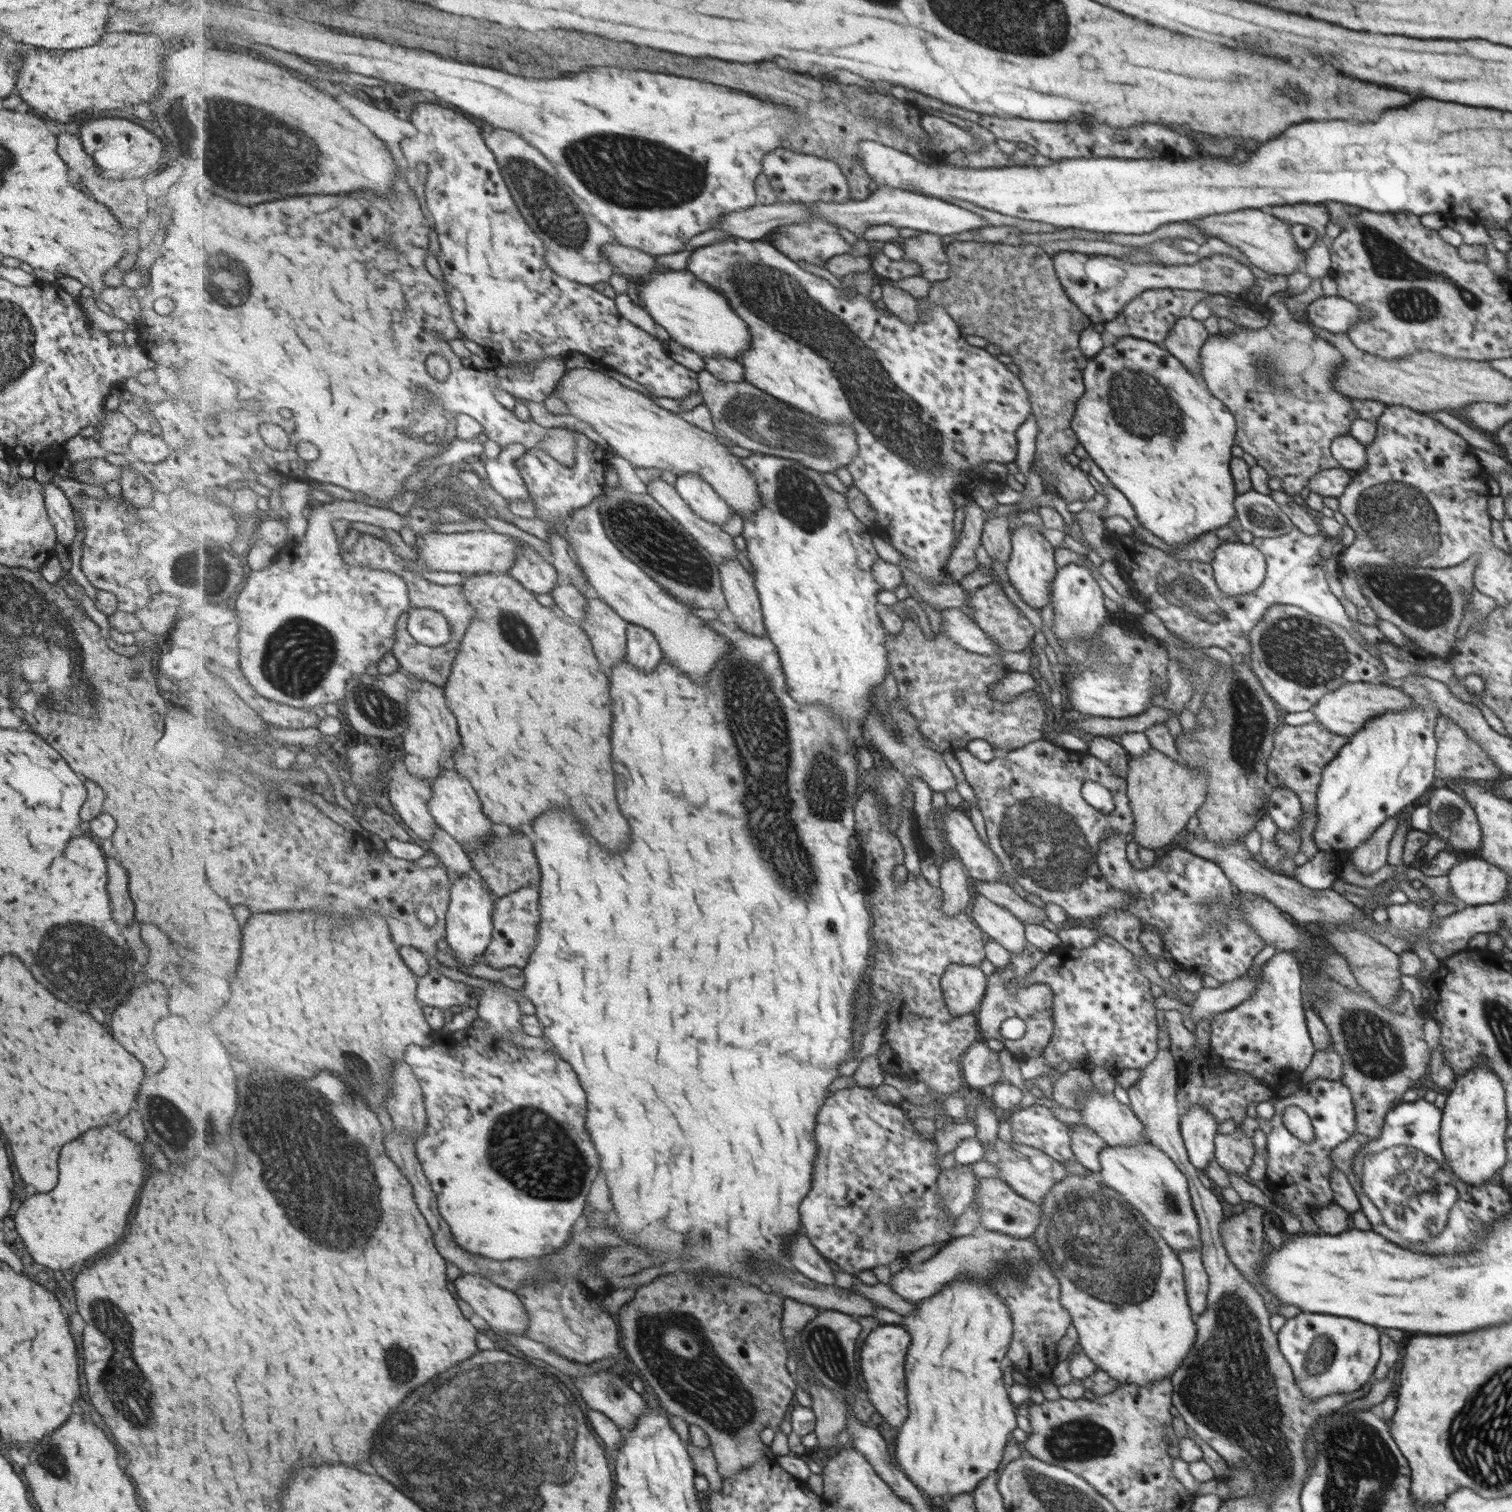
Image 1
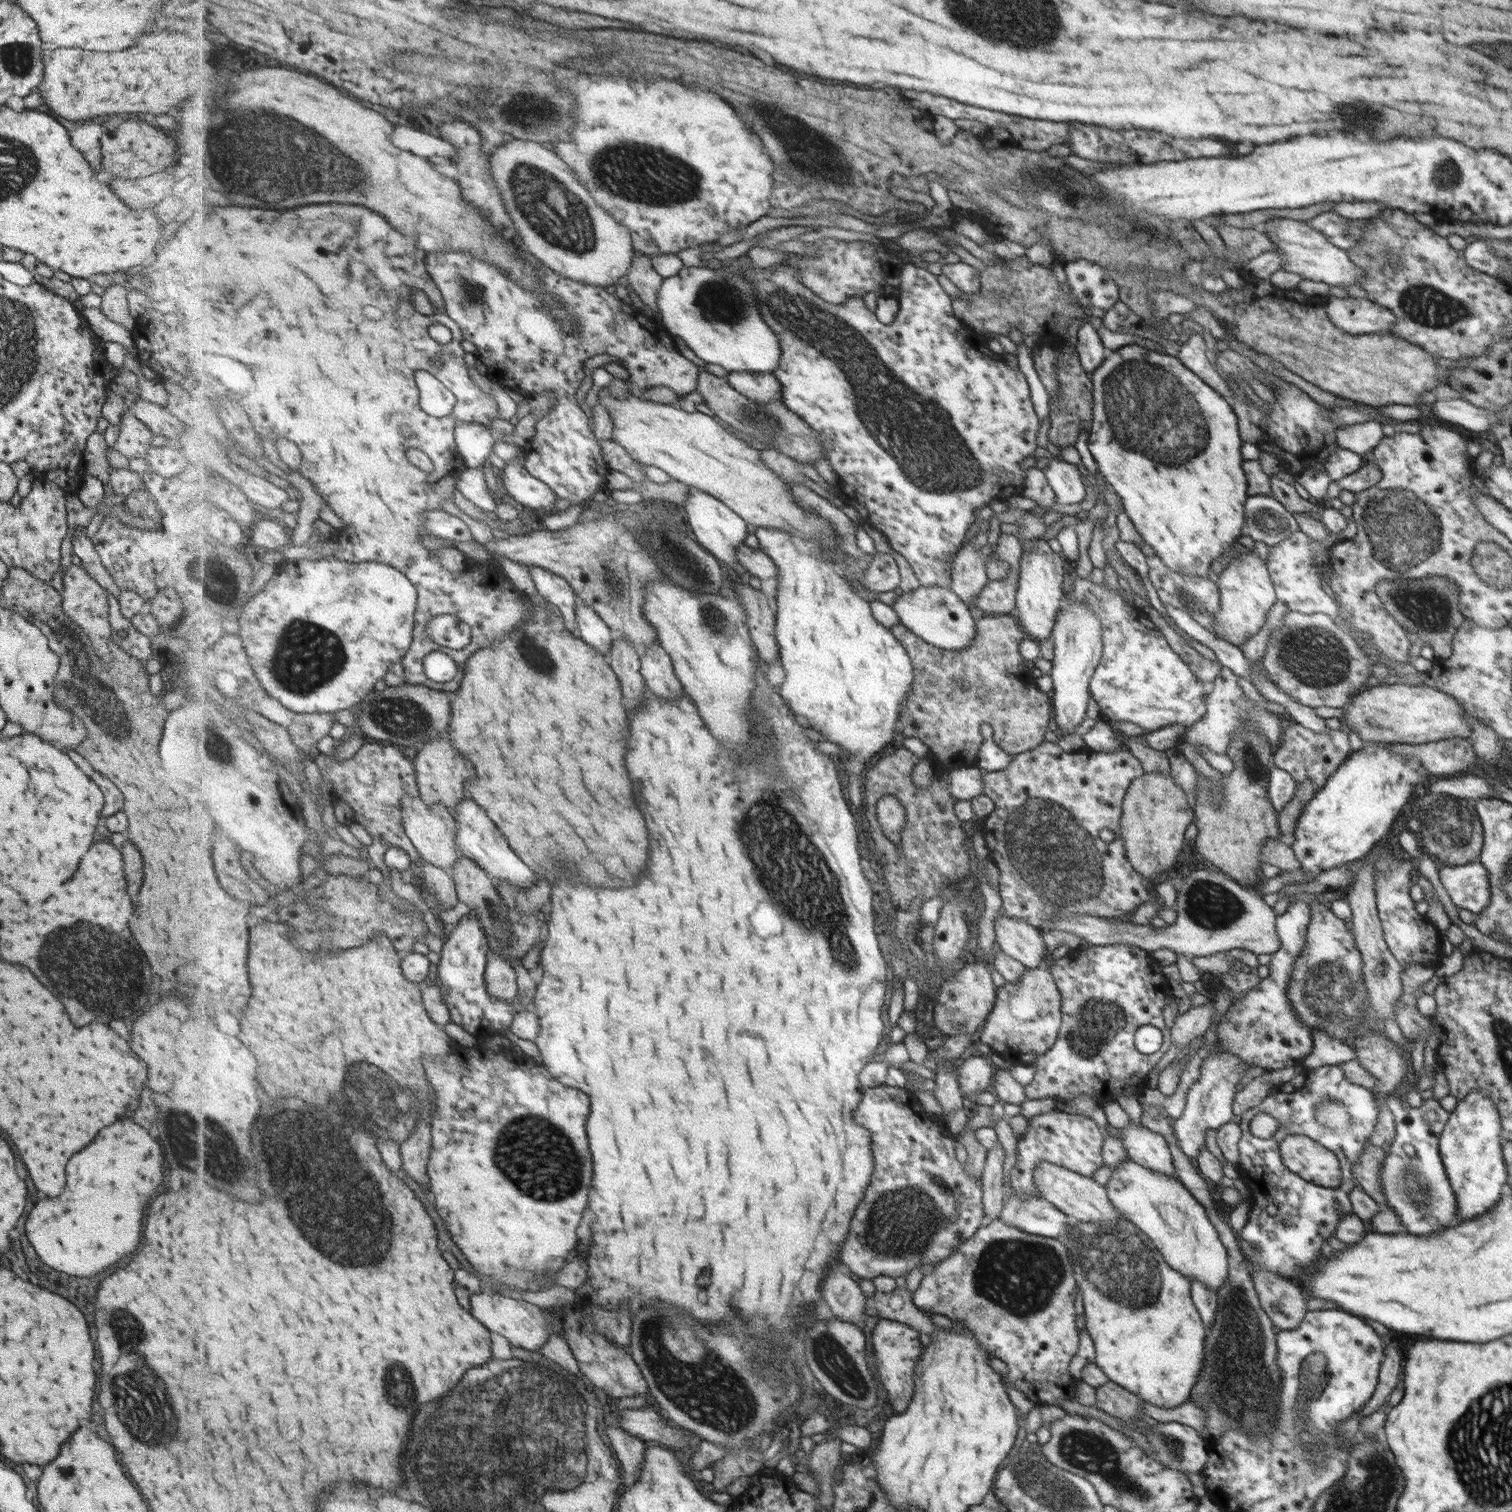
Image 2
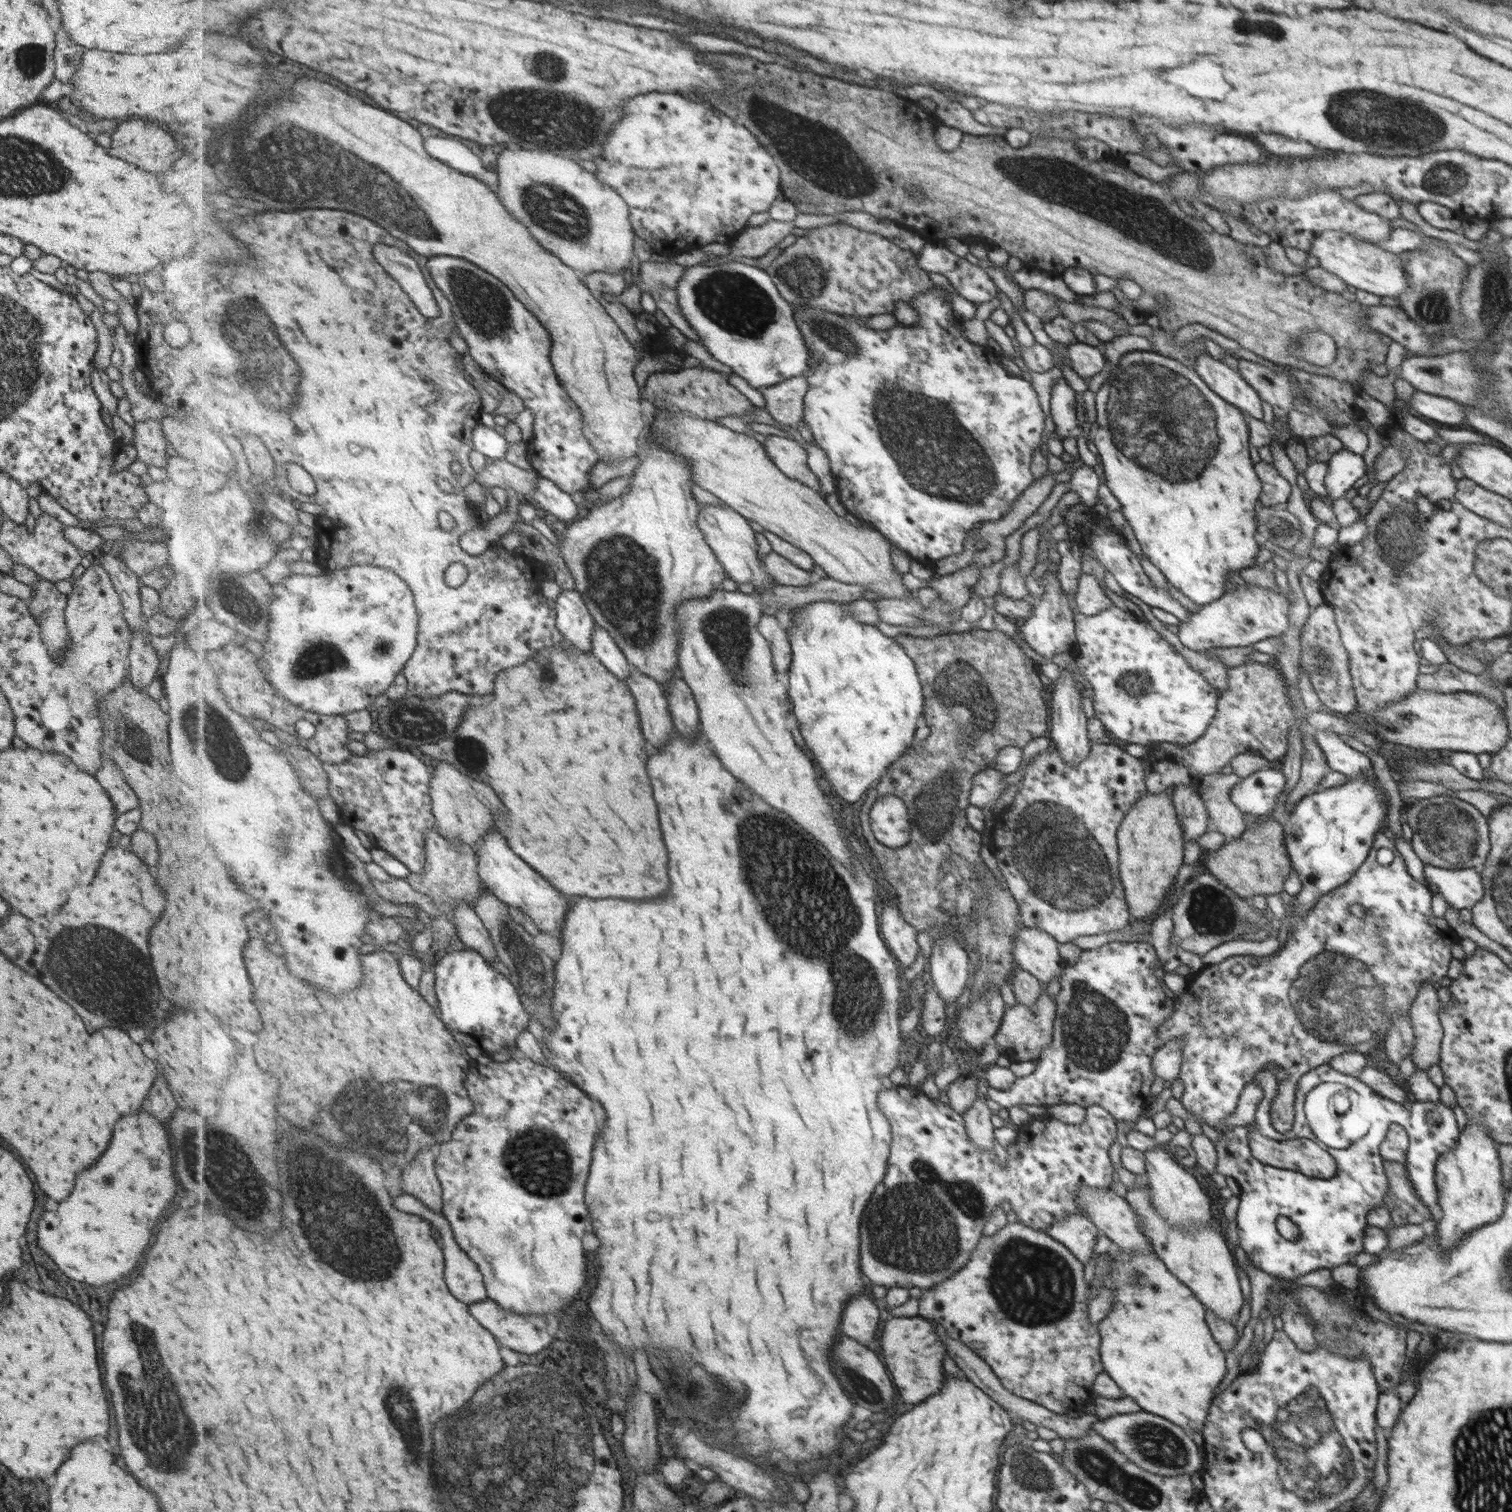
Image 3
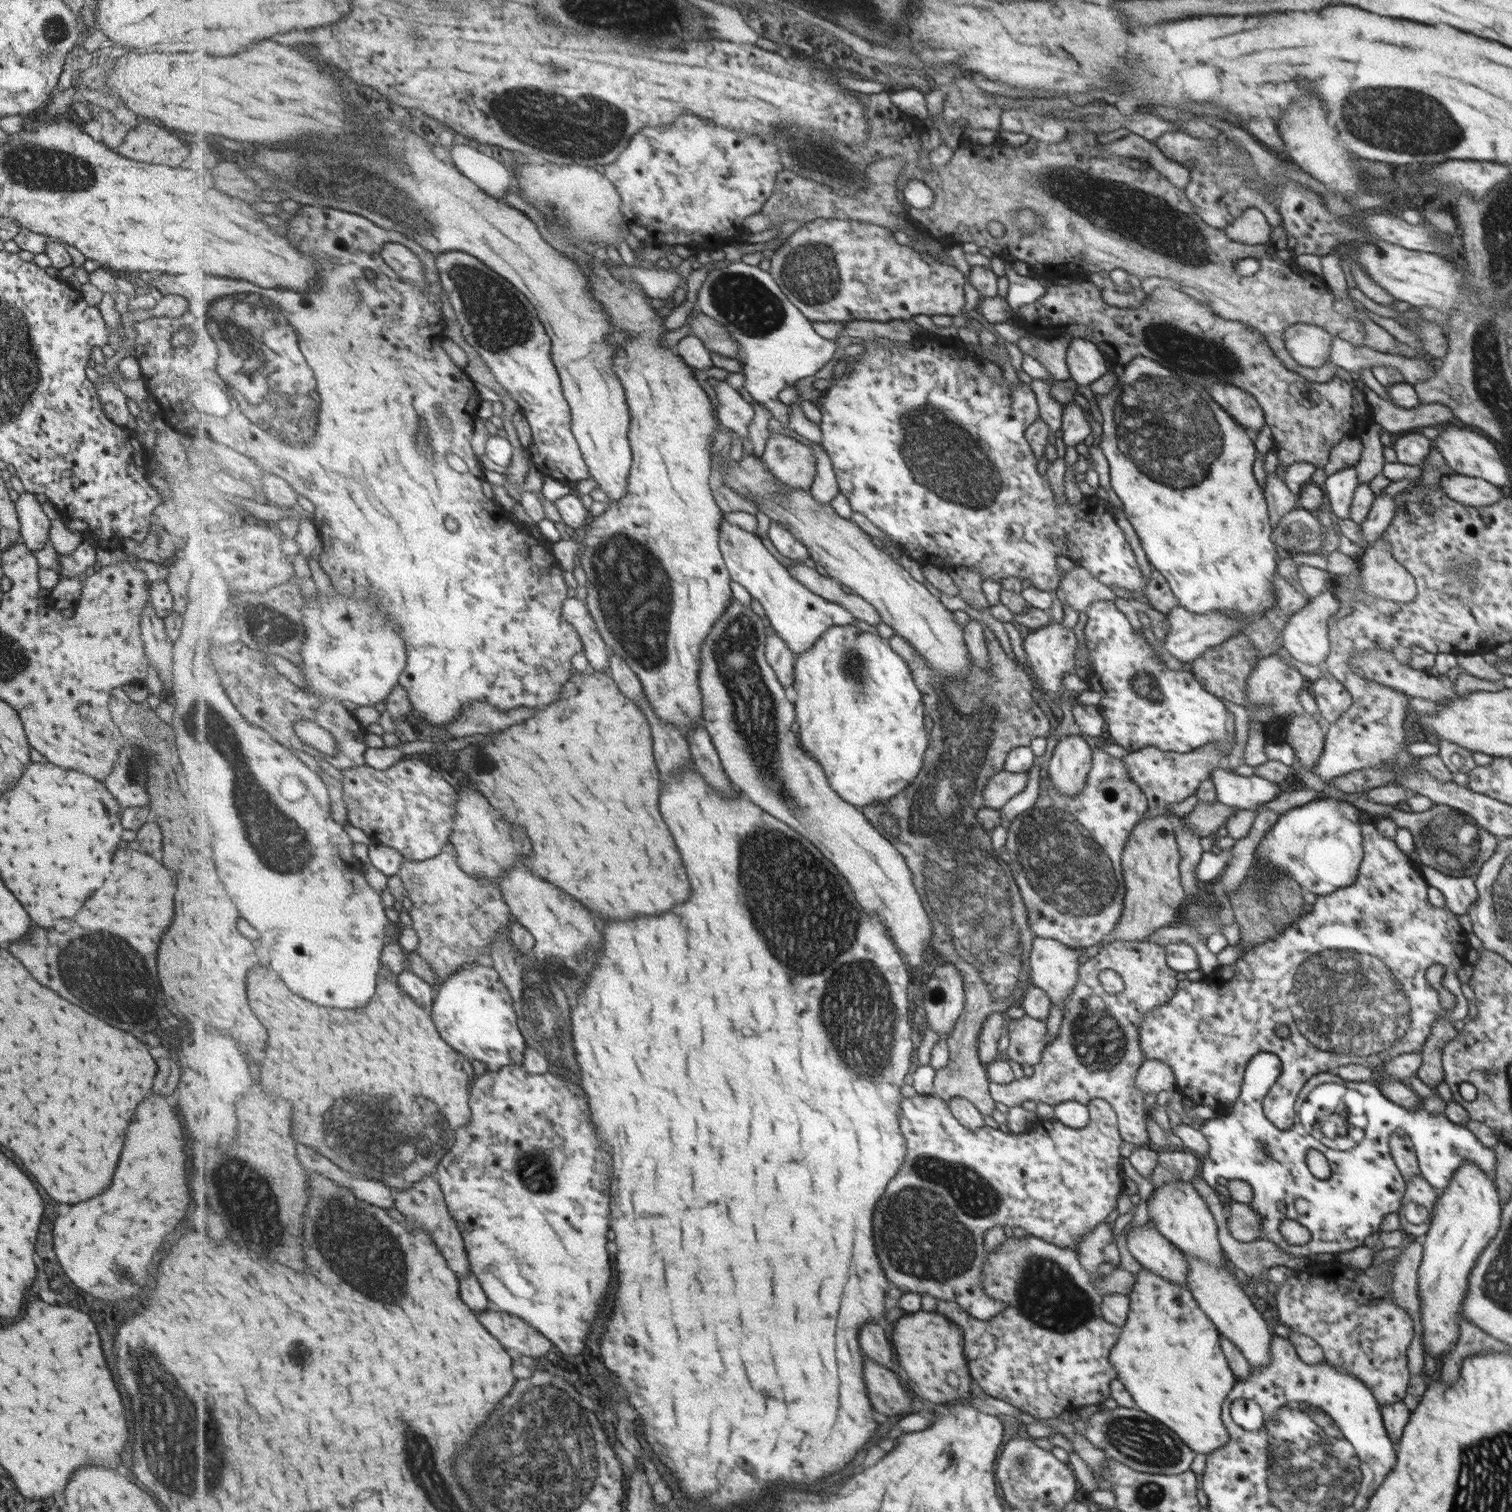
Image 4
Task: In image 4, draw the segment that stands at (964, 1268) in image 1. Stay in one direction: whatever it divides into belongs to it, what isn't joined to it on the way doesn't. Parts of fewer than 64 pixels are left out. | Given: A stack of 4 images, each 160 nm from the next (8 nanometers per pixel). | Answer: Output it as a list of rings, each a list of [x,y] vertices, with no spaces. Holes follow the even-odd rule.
[[[1006,1238],[998,1247],[987,1251],[987,1260],[980,1274],[980,1287],[989,1298],[1005,1303],[1005,1308],[988,1320],[973,1317],[954,1300],[936,1299],[935,1312],[953,1321],[965,1334],[965,1360],[971,1365],[971,1379],[986,1396],[1001,1400],[1038,1419],[1058,1417],[1063,1411],[1088,1405],[1100,1406],[1111,1396],[1109,1384],[1117,1378],[1111,1364],[1111,1350],[1120,1335],[1119,1327],[1107,1323],[1098,1312],[1101,1297],[1111,1293],[1132,1291],[1134,1274],[1116,1267],[1105,1279],[1094,1272],[1090,1276],[1080,1265],[1074,1250],[1061,1248],[1035,1238]]]

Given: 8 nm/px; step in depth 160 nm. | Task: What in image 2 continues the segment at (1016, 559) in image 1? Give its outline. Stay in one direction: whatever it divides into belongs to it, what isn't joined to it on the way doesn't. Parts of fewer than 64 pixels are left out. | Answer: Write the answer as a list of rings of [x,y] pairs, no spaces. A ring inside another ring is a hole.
[[[1037,539],[1031,548],[1031,550],[1023,551],[1020,554],[1018,561],[1018,578],[1017,578],[1017,589],[1015,591],[1015,611],[1017,614],[1022,627],[1025,632],[1030,634],[1031,640],[1046,639],[1051,636],[1053,623],[1056,623],[1057,611],[1060,611],[1060,598],[1061,596],[1061,582],[1063,582],[1063,560],[1059,558],[1059,554],[1055,554],[1047,542],[1043,542],[1042,539]]]

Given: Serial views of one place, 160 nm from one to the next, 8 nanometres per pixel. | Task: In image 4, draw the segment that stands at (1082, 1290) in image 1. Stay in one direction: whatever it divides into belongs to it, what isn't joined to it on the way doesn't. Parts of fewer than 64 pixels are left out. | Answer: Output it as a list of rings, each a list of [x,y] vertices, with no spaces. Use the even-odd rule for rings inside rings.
[[[1146,1268],[1140,1269],[1134,1276],[1136,1282],[1127,1296],[1127,1318],[1119,1327],[1120,1335],[1111,1350],[1110,1359],[1116,1370],[1116,1380],[1131,1396],[1135,1408],[1170,1428],[1195,1454],[1207,1455],[1227,1442],[1228,1432],[1223,1418],[1219,1418],[1219,1408],[1223,1408],[1235,1382],[1232,1370],[1227,1368],[1227,1358],[1219,1350],[1215,1325],[1185,1287],[1173,1284]]]

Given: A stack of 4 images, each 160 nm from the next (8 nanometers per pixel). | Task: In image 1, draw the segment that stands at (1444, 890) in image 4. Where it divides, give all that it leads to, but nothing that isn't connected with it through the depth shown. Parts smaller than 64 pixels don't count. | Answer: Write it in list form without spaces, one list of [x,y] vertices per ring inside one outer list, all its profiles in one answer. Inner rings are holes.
[[[1472,855],[1454,862],[1447,872],[1451,894],[1465,906],[1493,904],[1507,893],[1509,878],[1481,858]]]

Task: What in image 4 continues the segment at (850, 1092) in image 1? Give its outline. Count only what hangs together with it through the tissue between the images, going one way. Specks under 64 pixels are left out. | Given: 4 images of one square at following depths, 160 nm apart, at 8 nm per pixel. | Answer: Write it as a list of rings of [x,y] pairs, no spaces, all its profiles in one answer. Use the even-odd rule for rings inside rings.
[[[917,1095],[905,1097],[901,1101],[901,1132],[905,1132],[905,1164],[901,1165],[901,1172],[896,1172],[897,1176],[893,1177],[893,1184],[889,1188],[885,1187],[885,1196],[881,1197],[881,1204],[876,1204],[877,1212],[873,1215],[873,1236],[877,1236],[877,1244],[881,1240],[881,1248],[877,1248],[877,1260],[881,1260],[881,1268],[885,1268],[885,1278],[903,1292],[912,1292],[919,1295],[930,1294],[935,1299],[954,1300],[961,1304],[965,1311],[979,1320],[988,1320],[990,1316],[1001,1312],[1005,1308],[1005,1303],[994,1298],[989,1298],[980,1287],[980,1274],[983,1272],[983,1264],[987,1260],[987,1250],[983,1247],[984,1235],[989,1228],[997,1226],[1020,1227],[1028,1235],[1035,1238],[1048,1241],[1049,1244],[1058,1245],[1061,1248],[1074,1250],[1081,1235],[1094,1229],[1096,1224],[1103,1222],[1103,1218],[1111,1212],[1115,1206],[1115,1196],[1121,1188],[1119,1182],[1119,1136],[1115,1128],[1114,1109],[1108,1103],[1101,1099],[1091,1099],[1086,1103],[1089,1113],[1088,1123],[1083,1128],[1069,1128],[1054,1119],[1043,1120],[1042,1124],[1035,1126],[1031,1132],[1019,1133],[1019,1135],[1008,1134],[993,1129],[987,1125],[976,1129],[965,1128],[960,1121],[952,1115],[949,1104],[943,1099],[934,1095]]]

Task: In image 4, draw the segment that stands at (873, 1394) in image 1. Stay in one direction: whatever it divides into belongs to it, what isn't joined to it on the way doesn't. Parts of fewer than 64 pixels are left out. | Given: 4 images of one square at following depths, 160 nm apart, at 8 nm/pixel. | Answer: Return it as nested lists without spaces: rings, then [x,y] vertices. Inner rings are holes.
[[[915,1311],[913,1314],[903,1315],[895,1322],[891,1329],[891,1348],[895,1350],[895,1358],[899,1368],[905,1372],[904,1386],[913,1392],[915,1396],[921,1397],[935,1405],[951,1404],[955,1400],[969,1400],[969,1383],[971,1376],[965,1368],[965,1354],[963,1354],[963,1342],[961,1342],[961,1329],[953,1322],[946,1319],[935,1311]],[[953,1372],[959,1380],[965,1380],[963,1390],[951,1388],[951,1394],[945,1394],[945,1376]]]

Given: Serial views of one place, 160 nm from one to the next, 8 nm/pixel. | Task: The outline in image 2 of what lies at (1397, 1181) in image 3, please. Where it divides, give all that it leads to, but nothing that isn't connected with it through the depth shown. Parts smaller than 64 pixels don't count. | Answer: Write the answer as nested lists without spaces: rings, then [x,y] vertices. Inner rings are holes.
[[[1367,1144],[1352,1166],[1352,1175],[1358,1186],[1381,1206],[1382,1210],[1389,1210],[1385,1205],[1383,1178],[1380,1176],[1381,1163],[1384,1162],[1385,1155],[1383,1149]]]

